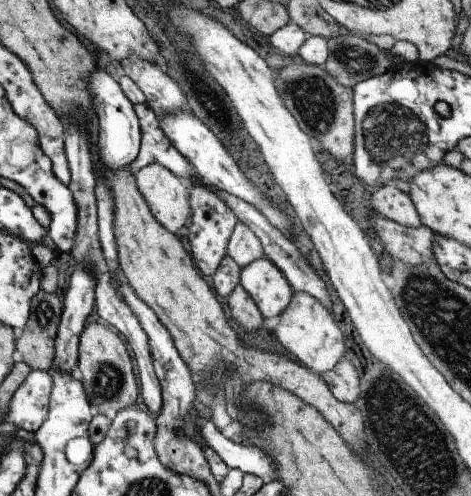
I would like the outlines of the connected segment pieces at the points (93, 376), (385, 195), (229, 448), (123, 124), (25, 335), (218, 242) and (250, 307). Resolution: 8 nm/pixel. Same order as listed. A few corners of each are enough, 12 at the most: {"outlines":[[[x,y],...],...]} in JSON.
{"outlines":[[[92,318],[76,368],[95,412],[141,404],[118,332]],[[396,184],[373,190],[377,214],[422,226],[410,196]],[[202,418],[199,435],[228,469],[272,478],[274,464],[254,446],[228,440]],[[117,78],[89,82],[99,116],[99,155],[109,169],[138,156],[142,131]],[[40,289],[15,348],[32,370],[51,371],[63,312]],[[186,183],[191,256],[204,276],[227,256],[236,214],[210,185]],[[242,284],[228,296],[230,316],[246,332],[264,318]]]}

